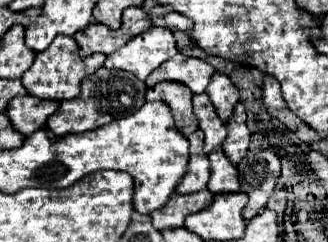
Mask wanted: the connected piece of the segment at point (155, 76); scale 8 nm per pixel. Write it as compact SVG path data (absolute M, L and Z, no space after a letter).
M176 53L176 57L170 57L168 61L164 61L164 65L160 65L156 71L148 75L146 85L150 87L160 81L176 81L186 85L192 93L204 93L212 75L214 67L208 65L206 61Z

